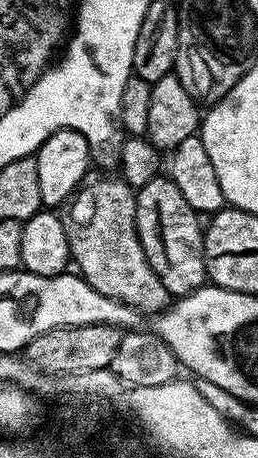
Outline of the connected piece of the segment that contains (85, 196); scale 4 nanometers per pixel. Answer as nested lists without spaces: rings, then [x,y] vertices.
[[[126,183],[121,186],[121,201],[123,223],[91,223],[97,211],[95,195],[91,189],[82,187],[74,191],[67,204],[69,215],[64,216],[69,254],[75,267],[77,263],[76,270],[81,278],[87,281],[87,285],[91,285],[91,289],[103,297],[111,297],[123,305],[133,307],[142,316],[156,317],[171,306],[171,296],[167,289],[163,289],[163,281],[155,277],[155,269],[151,269],[143,253],[135,221],[137,196],[134,188],[128,187]]]

